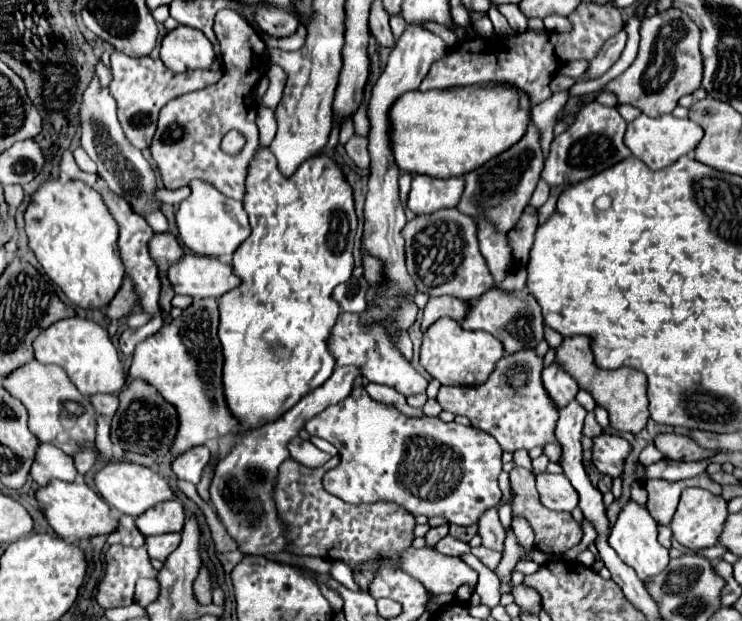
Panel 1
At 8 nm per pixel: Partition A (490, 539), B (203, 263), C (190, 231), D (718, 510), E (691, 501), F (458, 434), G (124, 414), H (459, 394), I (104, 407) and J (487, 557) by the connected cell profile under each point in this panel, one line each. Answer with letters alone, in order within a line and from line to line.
A
B
C
D E
F
G
H
I
J

